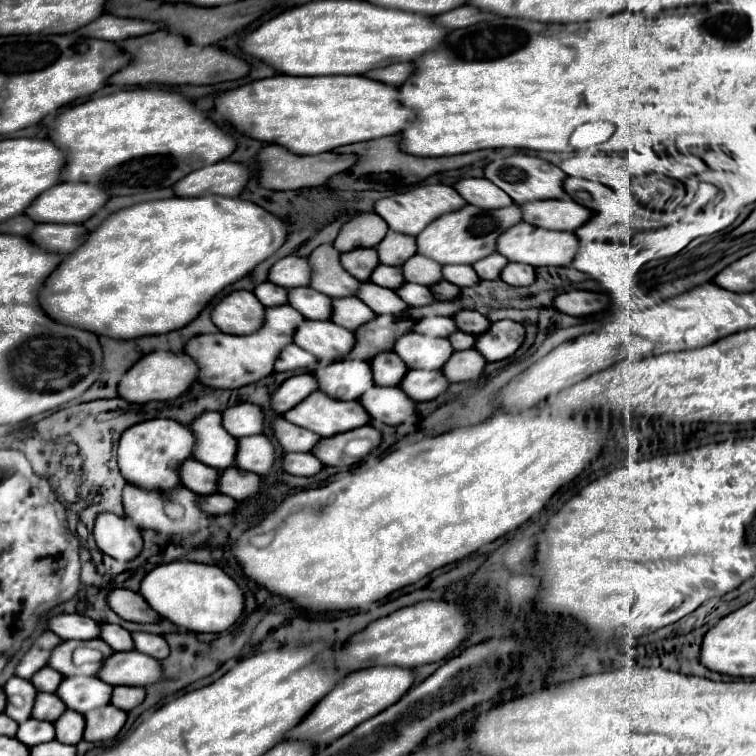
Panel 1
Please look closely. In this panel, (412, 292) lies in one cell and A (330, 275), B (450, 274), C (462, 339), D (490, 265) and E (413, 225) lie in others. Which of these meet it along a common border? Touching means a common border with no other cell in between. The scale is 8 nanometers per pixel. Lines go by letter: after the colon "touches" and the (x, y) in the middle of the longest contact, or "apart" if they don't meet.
A: apart
B: apart
C: apart
D: apart
E: apart

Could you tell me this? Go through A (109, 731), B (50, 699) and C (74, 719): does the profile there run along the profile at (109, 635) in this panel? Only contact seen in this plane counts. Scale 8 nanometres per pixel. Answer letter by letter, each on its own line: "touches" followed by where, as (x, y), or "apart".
A: apart
B: apart
C: apart

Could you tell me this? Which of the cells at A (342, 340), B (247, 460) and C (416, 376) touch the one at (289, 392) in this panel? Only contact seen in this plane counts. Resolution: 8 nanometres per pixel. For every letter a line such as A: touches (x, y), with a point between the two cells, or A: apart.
A: apart
B: apart
C: apart

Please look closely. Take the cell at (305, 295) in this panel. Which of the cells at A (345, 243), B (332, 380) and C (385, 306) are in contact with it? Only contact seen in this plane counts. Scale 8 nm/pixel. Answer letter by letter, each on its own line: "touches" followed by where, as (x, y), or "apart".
A: apart
B: apart
C: apart

